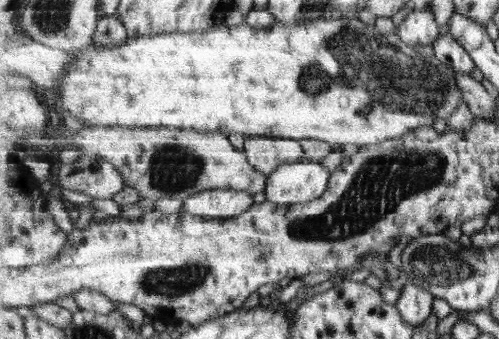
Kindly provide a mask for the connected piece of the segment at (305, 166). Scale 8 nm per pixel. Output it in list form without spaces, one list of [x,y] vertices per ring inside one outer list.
[[[307,159],[284,164],[267,178],[266,200],[283,206],[312,202],[327,192],[331,174]]]

